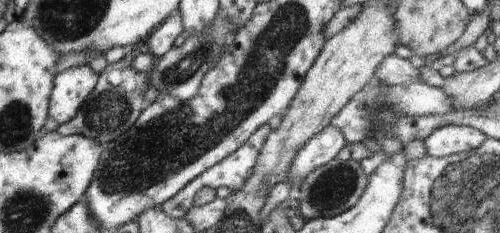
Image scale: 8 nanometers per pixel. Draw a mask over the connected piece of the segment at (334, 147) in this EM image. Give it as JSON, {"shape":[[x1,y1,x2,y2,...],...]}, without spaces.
{"shape":[[327,125,321,132,312,136,295,155,286,181,292,183,292,188,299,188,309,172,330,163,347,144,349,143,343,133,336,126]]}

